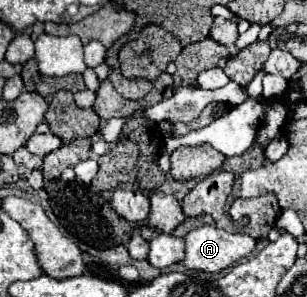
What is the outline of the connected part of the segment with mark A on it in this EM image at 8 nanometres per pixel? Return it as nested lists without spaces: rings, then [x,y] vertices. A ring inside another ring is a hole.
[[[202,225],[192,229],[186,237],[184,265],[196,271],[220,273],[236,261],[252,253],[256,241],[250,235],[228,233],[216,225]]]

